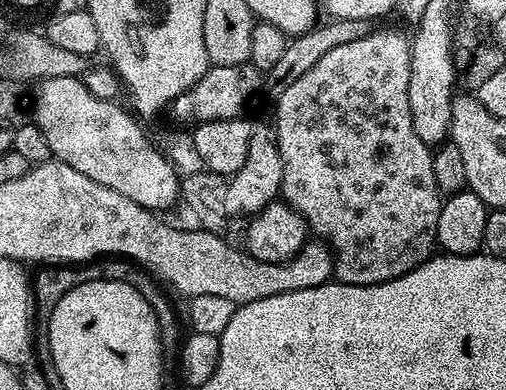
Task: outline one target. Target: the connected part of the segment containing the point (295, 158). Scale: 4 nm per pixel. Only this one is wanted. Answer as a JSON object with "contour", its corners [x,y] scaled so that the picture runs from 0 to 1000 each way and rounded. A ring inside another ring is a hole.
{"contour":[[[763,69],[757,79],[737,74],[723,95],[708,105],[670,115],[640,136],[601,197],[589,200],[579,218],[569,218],[561,238],[540,267],[542,315],[538,333],[543,362],[549,367],[553,413],[559,423],[559,459],[553,500],[563,518],[573,523],[581,541],[595,546],[605,567],[607,585],[623,605],[634,608],[654,626],[664,628],[664,672],[660,677],[658,713],[672,726],[688,731],[751,731],[775,721],[783,710],[798,710],[814,690],[842,672],[860,651],[866,618],[866,569],[870,567],[870,536],[877,518],[877,503],[862,474],[862,444],[854,444],[854,387],[842,367],[822,351],[822,331],[814,331],[814,300],[806,279],[806,187],[810,185],[810,113],[787,79]]]}

